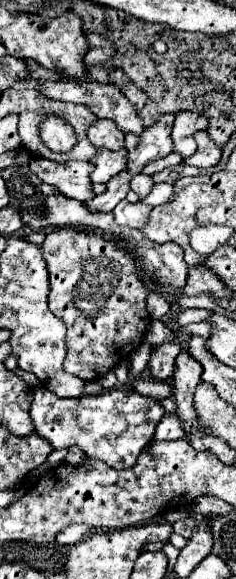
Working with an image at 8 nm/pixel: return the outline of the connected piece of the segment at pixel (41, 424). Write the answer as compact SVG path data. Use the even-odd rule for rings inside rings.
M39 388L31 404L35 432L45 438L53 450L77 444L89 458L99 458L111 468L131 468L141 450L153 440L155 426L165 414L163 406L147 400L135 390L111 388L99 396L57 398L53 392Z

